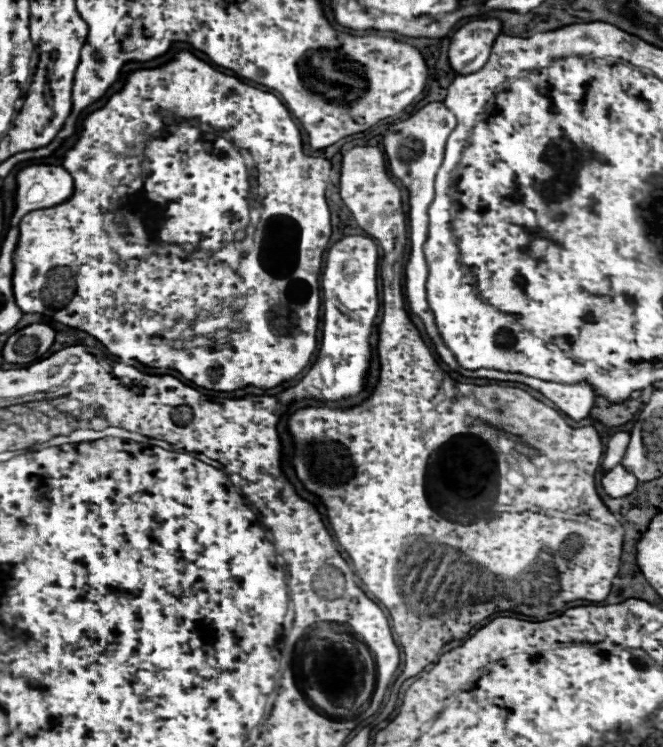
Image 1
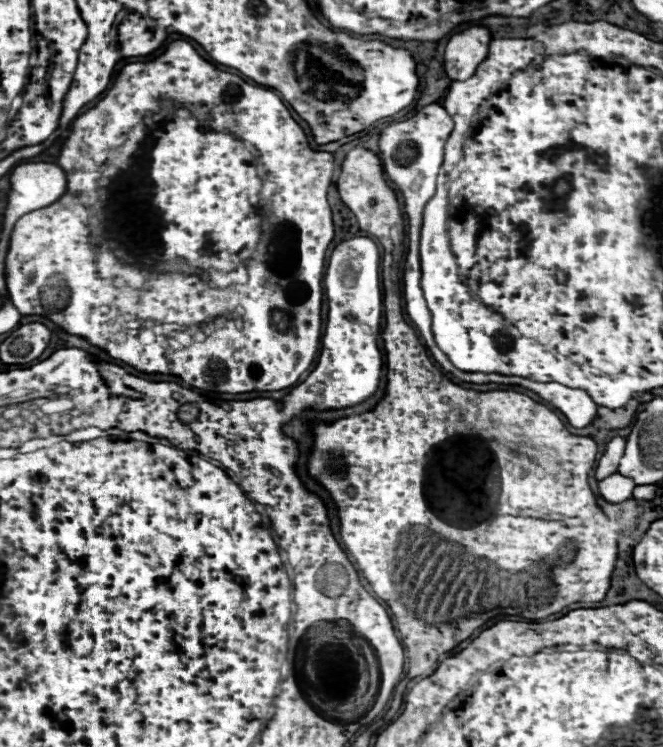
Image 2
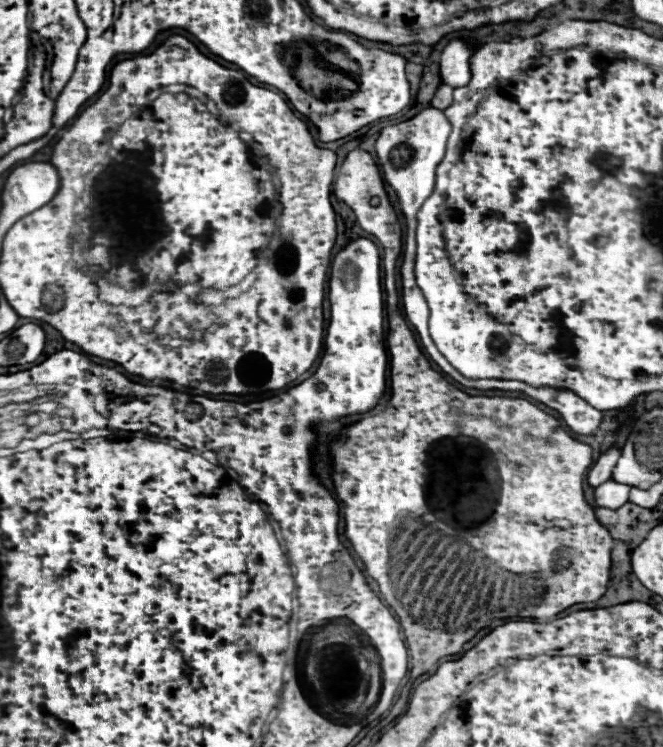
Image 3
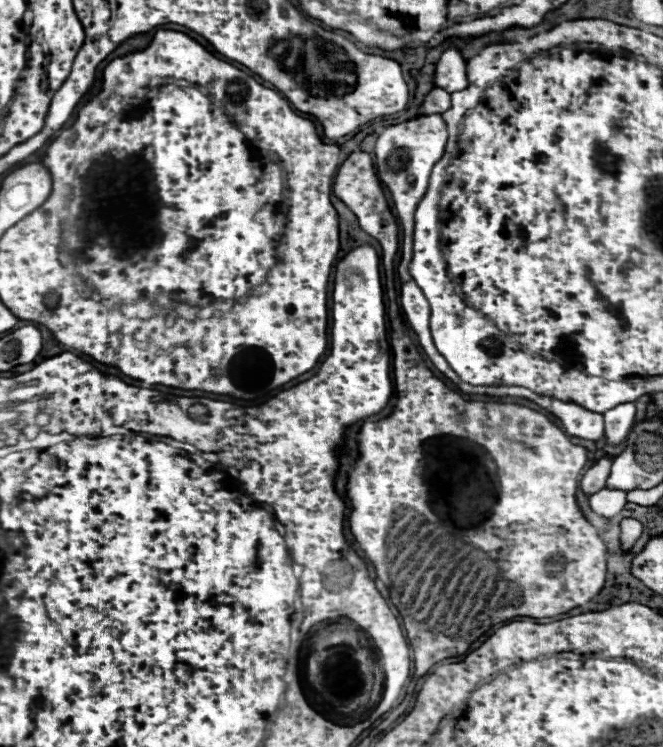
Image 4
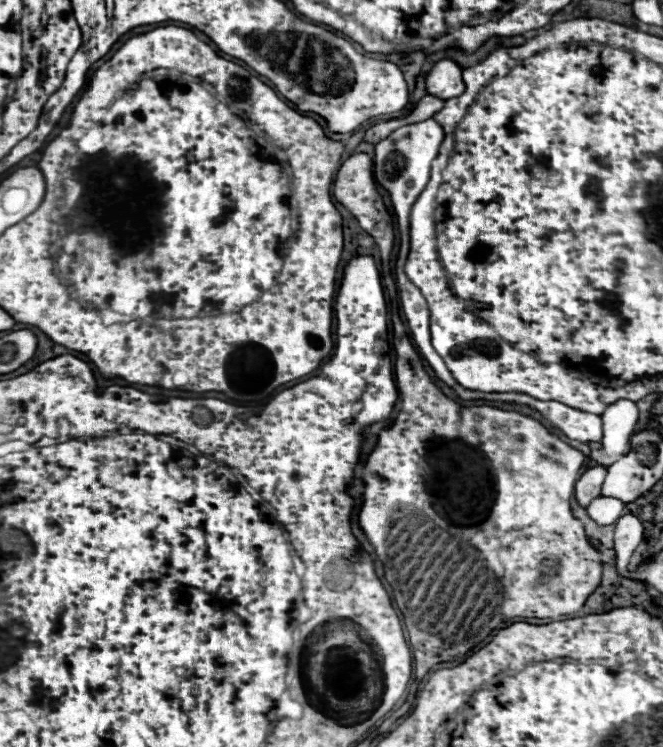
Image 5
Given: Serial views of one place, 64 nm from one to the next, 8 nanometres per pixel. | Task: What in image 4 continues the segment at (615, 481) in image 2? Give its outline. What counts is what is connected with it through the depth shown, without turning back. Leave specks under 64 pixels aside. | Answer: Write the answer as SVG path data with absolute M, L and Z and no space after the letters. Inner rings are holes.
M600 488L594 496L590 496L590 508L606 518L616 516L624 506L626 506L626 492Z

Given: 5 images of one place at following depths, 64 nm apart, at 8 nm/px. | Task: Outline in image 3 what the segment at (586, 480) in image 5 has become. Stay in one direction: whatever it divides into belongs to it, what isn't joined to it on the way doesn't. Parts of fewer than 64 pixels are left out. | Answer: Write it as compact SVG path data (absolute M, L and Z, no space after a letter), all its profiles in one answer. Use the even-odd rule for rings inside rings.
M614 446L608 448L608 450L596 460L596 464L592 466L592 470L588 472L588 484L594 486L594 488L598 488L602 482L610 480L610 478L612 478L612 470L614 470L618 458L620 458L620 450L614 448Z

